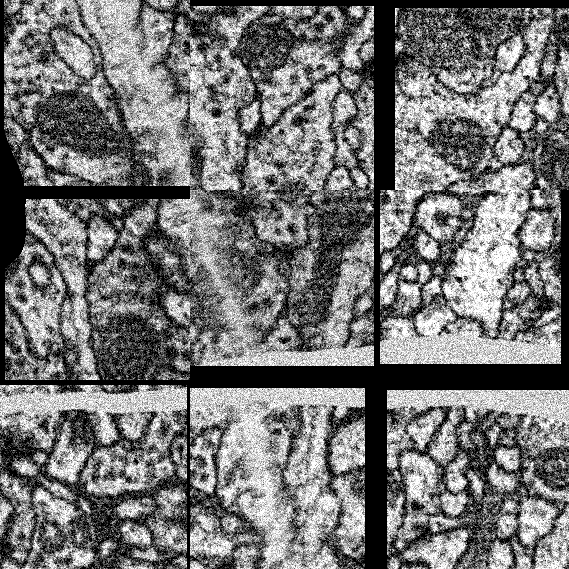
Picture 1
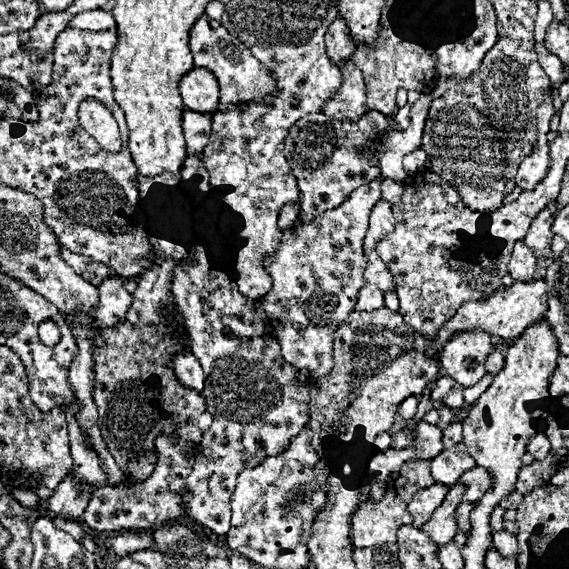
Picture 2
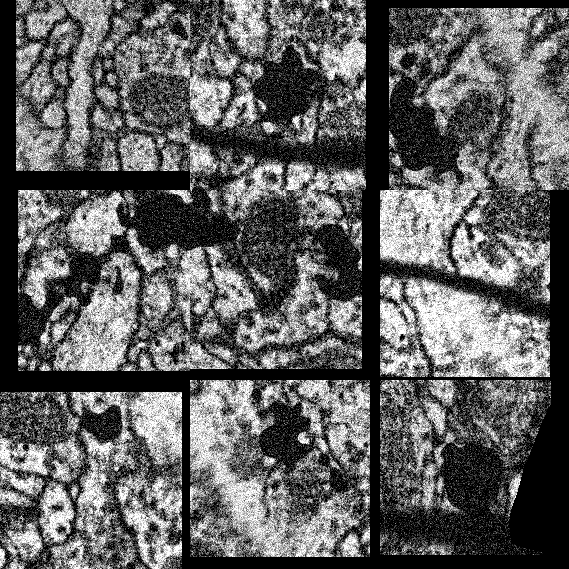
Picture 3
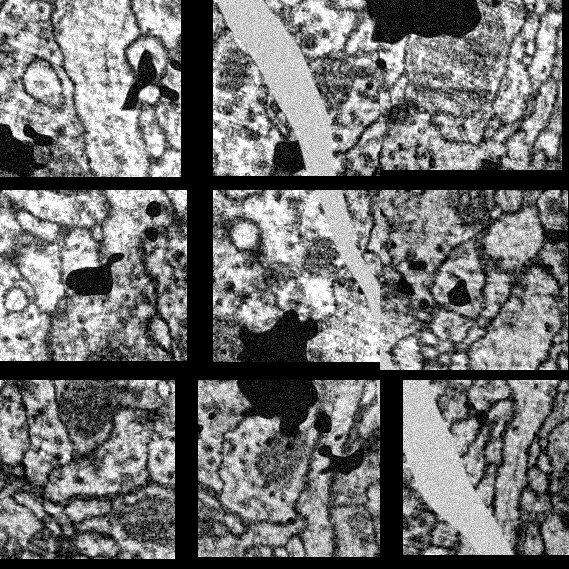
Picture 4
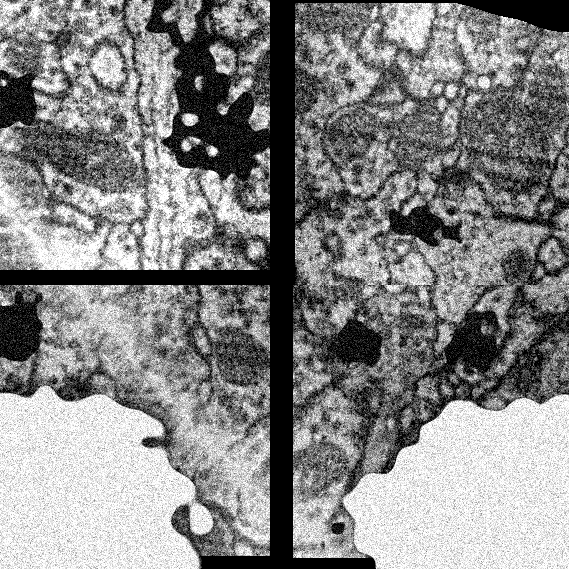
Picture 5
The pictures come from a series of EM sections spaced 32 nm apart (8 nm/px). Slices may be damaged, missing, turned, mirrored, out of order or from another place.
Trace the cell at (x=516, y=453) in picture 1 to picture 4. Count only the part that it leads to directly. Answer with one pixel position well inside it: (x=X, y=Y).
(x=539, y=482)

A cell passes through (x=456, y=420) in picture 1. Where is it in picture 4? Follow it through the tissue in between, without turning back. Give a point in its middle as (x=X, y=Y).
(x=472, y=467)

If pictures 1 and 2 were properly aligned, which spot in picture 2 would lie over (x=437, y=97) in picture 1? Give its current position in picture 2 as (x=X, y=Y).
(x=456, y=211)

